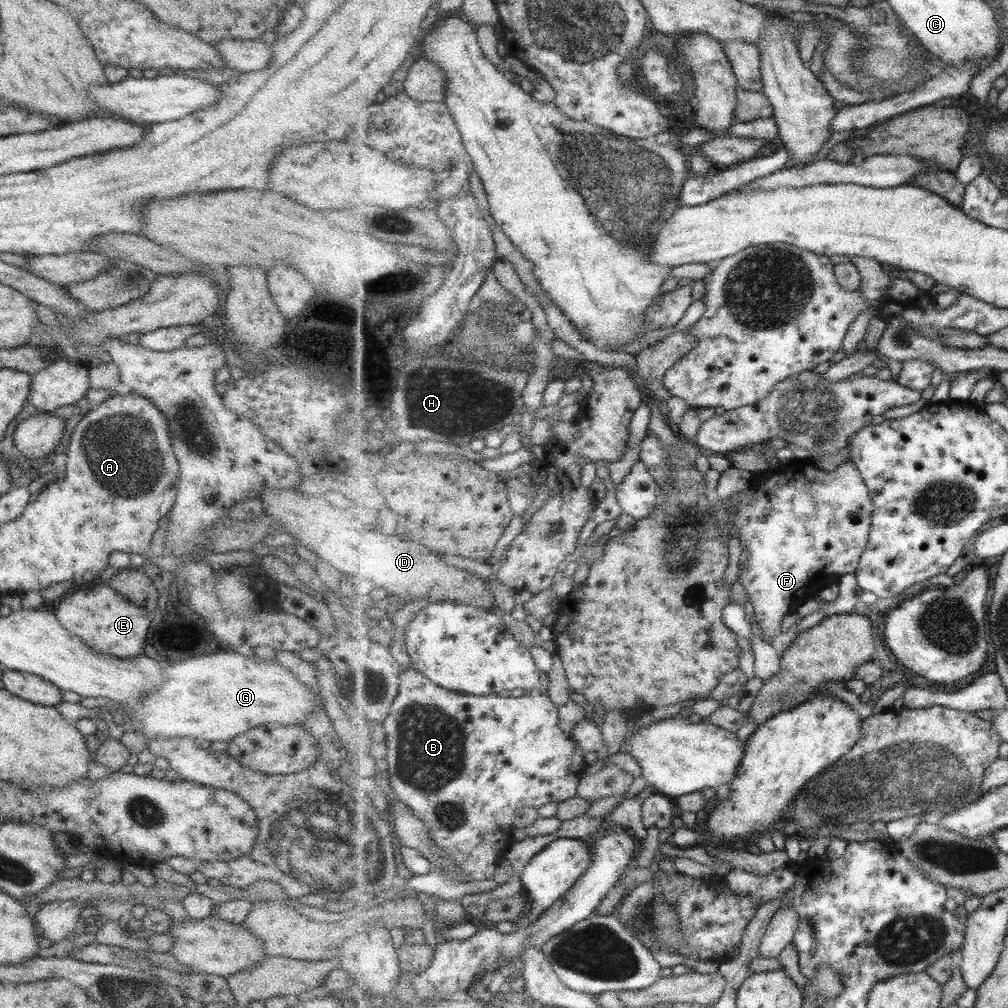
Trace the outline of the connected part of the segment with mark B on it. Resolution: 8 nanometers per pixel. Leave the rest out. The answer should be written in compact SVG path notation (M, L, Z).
M409 666L401 673L400 689L397 698L390 706L387 718L377 727L379 744L388 749L387 770L389 771L389 781L393 792L411 810L423 819L428 828L432 841L440 846L449 859L459 867L459 873L465 877L465 881L492 881L497 872L497 866L505 859L510 850L510 846L515 842L515 828L513 818L517 810L523 806L530 806L535 809L545 806L545 804L559 804L578 794L578 786L585 776L585 769L589 764L585 763L585 751L575 745L571 740L571 734L567 734L559 728L559 707L553 704L547 689L533 689L526 691L520 697L501 697L495 694L487 696L475 696L474 694L455 692L454 690L443 688L434 681L425 677L413 666Z

